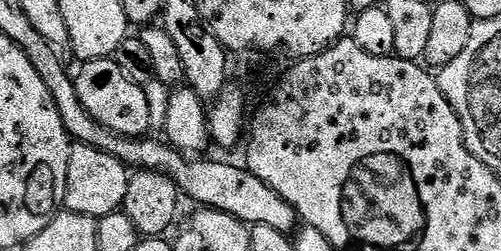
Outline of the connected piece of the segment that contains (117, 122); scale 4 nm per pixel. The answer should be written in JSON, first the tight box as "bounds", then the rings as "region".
{"bounds":[74,57,150,137],"region":[[[103,57],[83,62],[79,68],[80,74],[77,72],[74,77],[78,99],[82,99],[82,107],[86,107],[102,127],[123,137],[142,137],[149,132],[150,110],[146,108],[144,86],[126,79],[116,60]]]}

